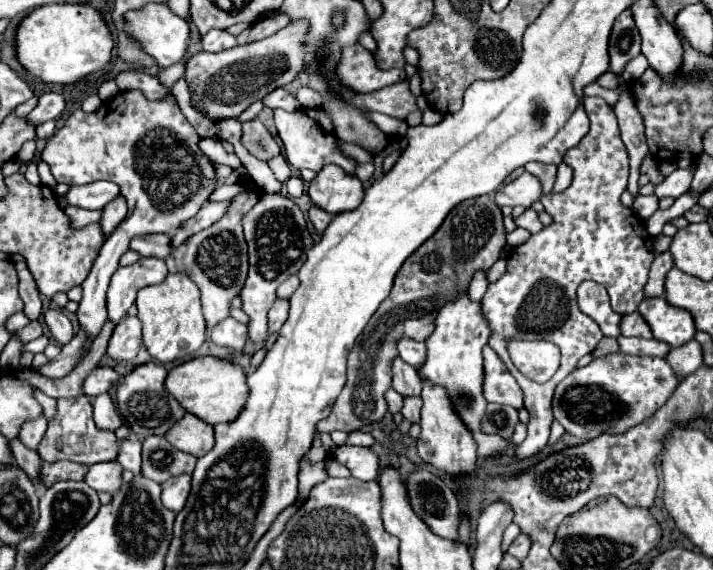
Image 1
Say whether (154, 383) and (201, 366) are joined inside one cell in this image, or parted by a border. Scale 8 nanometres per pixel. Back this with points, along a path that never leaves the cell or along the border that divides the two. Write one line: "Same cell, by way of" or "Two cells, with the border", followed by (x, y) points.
Two cells, with the border (169, 371), (165, 382), (166, 389), (180, 402), (180, 405), (184, 406), (184, 409), (186, 409), (187, 412)

